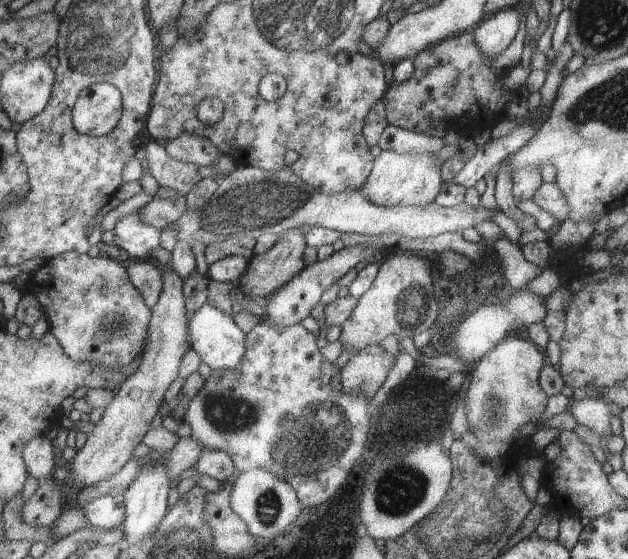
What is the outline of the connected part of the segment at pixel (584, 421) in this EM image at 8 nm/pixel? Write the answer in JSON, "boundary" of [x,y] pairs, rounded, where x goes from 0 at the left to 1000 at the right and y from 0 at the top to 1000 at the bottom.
{"boundary":[[[935,708],[928,714],[916,714],[903,728],[903,737],[914,746],[919,760],[927,760],[939,771],[946,771],[955,784],[975,780],[971,775],[971,753],[975,739],[971,725],[962,712]]]}

